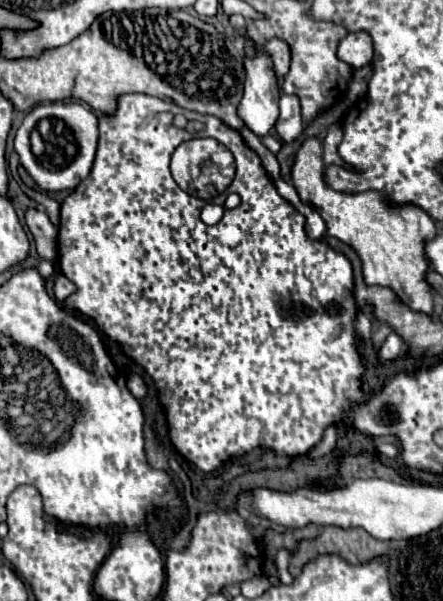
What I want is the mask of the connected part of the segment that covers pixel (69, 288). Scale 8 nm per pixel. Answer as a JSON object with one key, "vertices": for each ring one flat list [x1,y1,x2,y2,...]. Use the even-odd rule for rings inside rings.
{"vertices":[[62,273,54,279,54,295,56,295,56,299,58,301,62,301,62,299,66,299,70,293,74,293,76,291,76,287,74,287,74,283,70,283]]}

